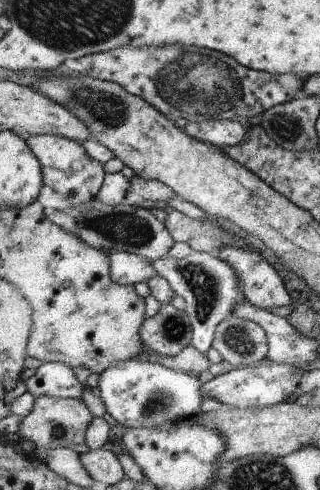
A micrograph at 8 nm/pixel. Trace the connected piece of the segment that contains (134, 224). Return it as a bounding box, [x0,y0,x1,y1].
[43,197,175,263]

